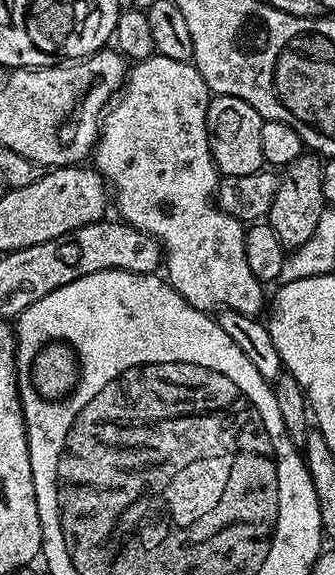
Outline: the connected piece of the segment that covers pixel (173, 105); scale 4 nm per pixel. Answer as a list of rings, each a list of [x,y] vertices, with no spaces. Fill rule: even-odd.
[[[158,54],[138,61],[128,71],[117,99],[102,117],[93,167],[107,181],[113,193],[114,211],[116,208],[120,212],[122,223],[133,225],[162,244],[165,279],[176,292],[201,312],[226,310],[258,317],[259,311],[265,308],[264,285],[249,270],[247,228],[244,221],[225,214],[213,203],[221,173],[211,156],[207,133],[207,111],[212,99],[213,93],[194,63]]]

